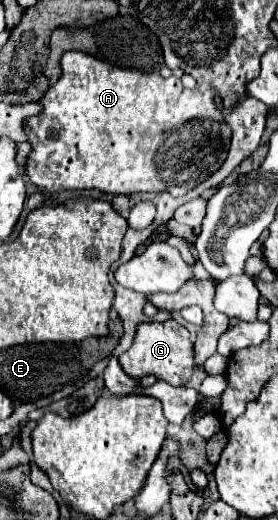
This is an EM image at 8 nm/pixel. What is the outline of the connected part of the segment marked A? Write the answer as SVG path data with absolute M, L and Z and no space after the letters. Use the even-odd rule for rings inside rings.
M69 50L61 56L61 78L39 100L41 114L29 118L31 152L25 174L43 192L97 188L113 194L171 192L187 194L209 178L227 158L231 130L213 104L213 90L185 88L179 78L163 78L141 70L123 70L85 52Z

